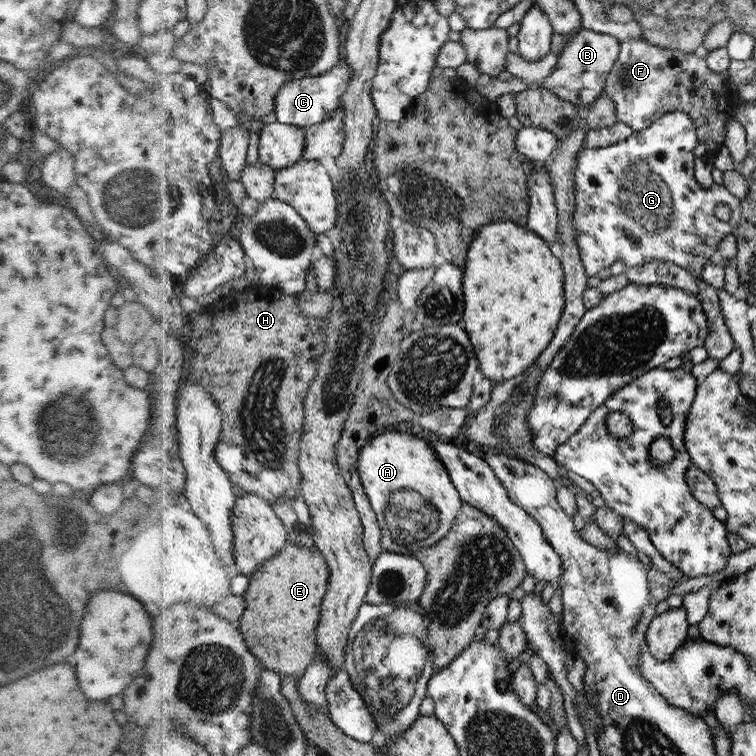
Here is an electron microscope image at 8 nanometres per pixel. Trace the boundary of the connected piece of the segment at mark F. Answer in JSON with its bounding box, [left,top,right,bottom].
[604,40,736,159]

